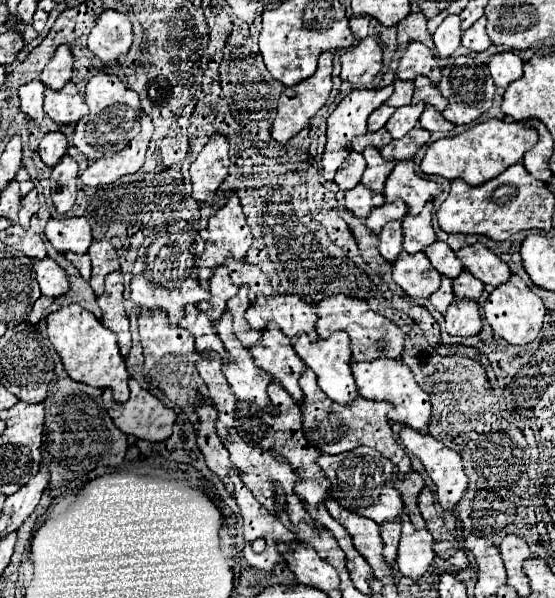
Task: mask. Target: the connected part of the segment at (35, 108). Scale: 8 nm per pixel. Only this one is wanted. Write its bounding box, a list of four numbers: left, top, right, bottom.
[19,80,47,124]

